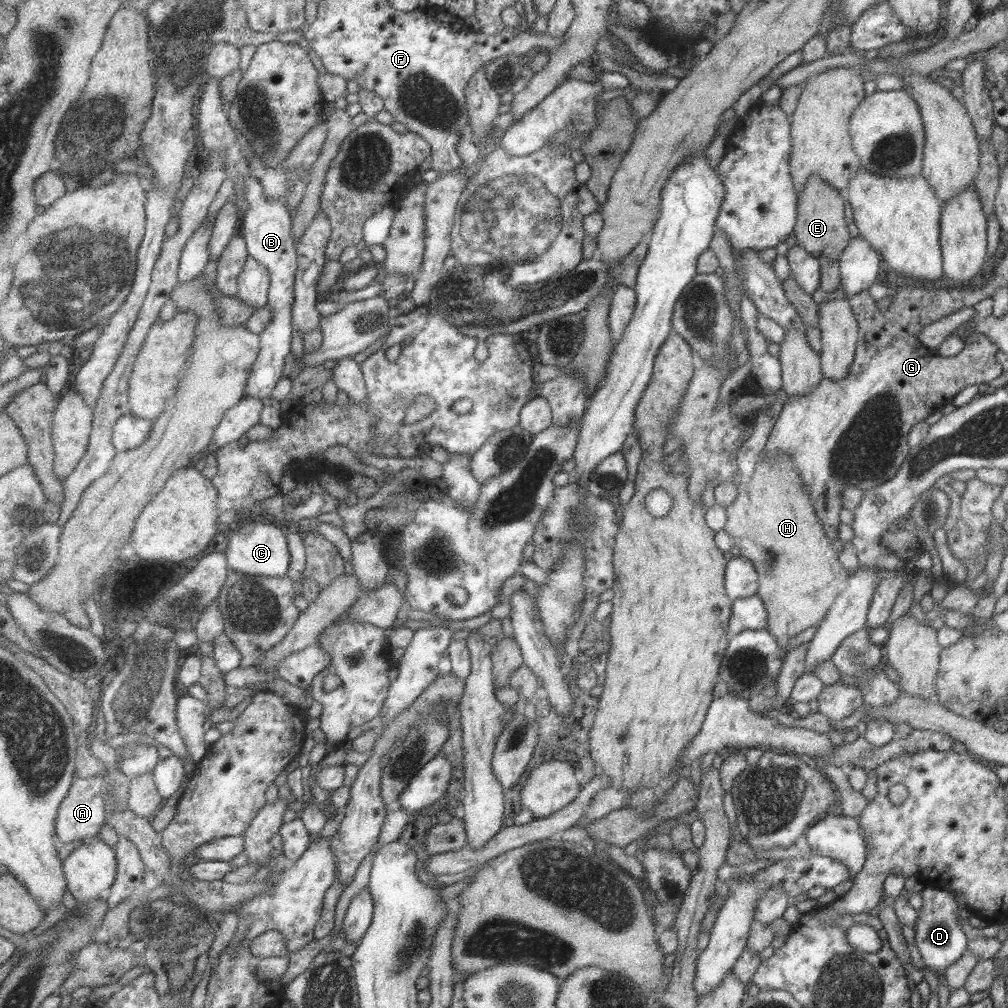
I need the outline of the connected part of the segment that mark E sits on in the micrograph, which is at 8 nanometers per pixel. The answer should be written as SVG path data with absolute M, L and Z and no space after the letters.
M811 175L796 197L796 219L792 230L796 243L817 260L839 258L850 239L847 225L843 221L843 201L845 199L843 192L830 187L817 176Z

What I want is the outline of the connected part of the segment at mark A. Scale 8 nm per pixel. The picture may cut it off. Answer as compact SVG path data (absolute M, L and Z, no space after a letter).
M101 777L77 778L72 784L70 793L62 802L56 820L56 836L58 843L81 844L85 838L95 837L101 832L103 824L107 823L107 802L104 788L106 784Z

